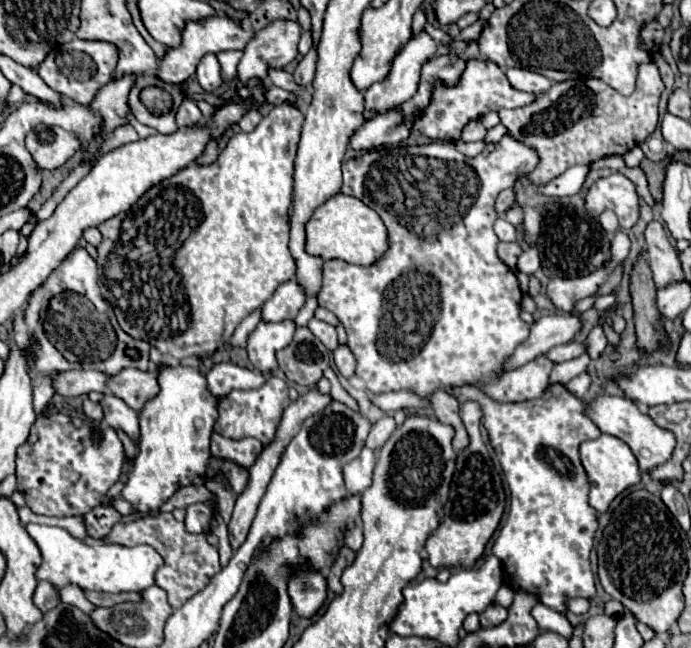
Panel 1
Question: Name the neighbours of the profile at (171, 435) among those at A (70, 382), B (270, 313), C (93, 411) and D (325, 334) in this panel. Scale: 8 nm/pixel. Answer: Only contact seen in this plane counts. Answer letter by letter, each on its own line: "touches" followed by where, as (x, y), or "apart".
A: apart
B: apart
C: apart
D: apart

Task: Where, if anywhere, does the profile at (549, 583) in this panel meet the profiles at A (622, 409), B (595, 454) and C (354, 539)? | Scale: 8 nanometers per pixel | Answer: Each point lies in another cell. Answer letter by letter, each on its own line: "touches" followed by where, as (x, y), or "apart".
A: touches (591, 418)
B: touches (585, 473)
C: apart

